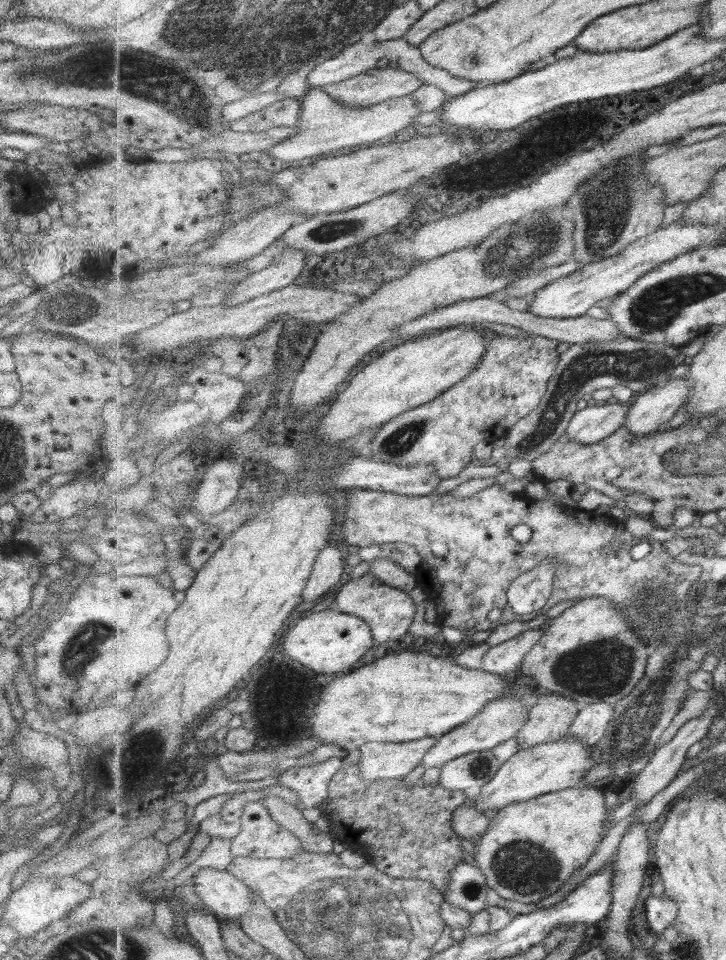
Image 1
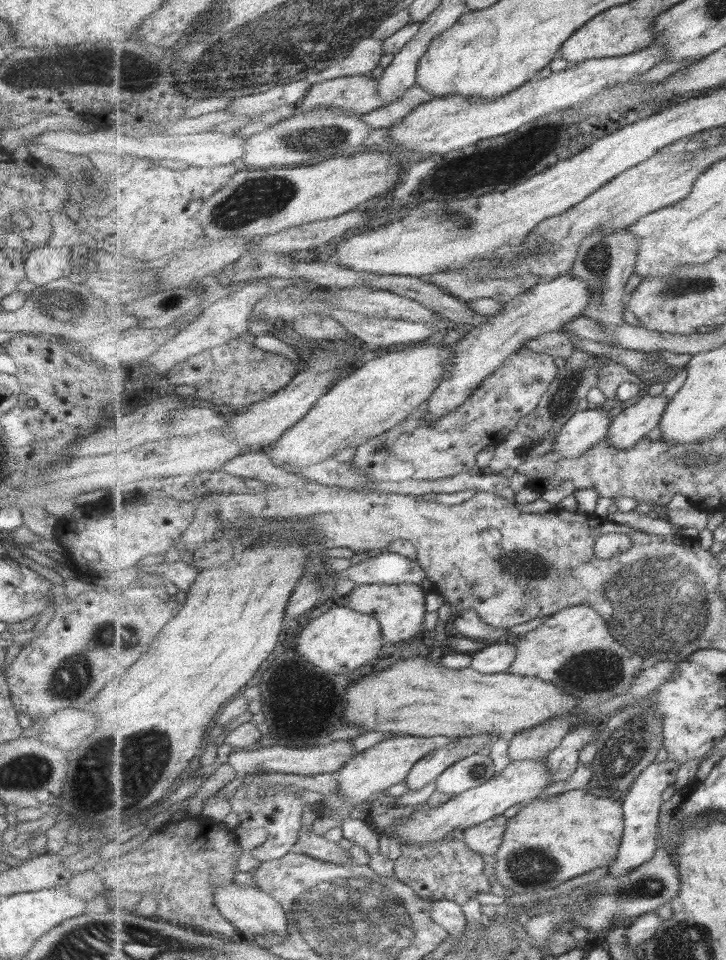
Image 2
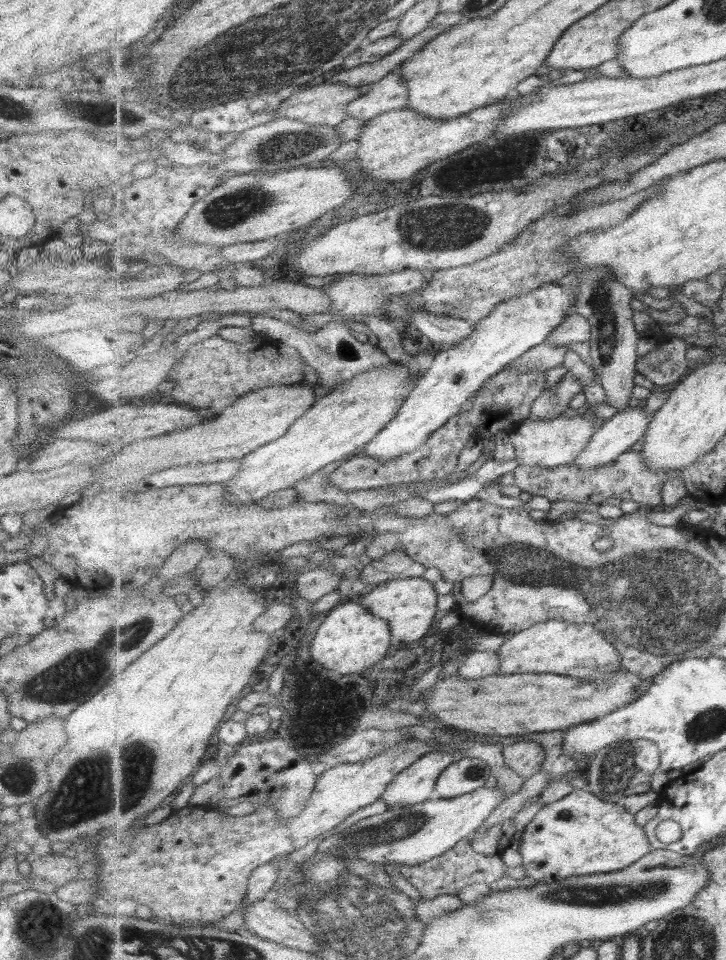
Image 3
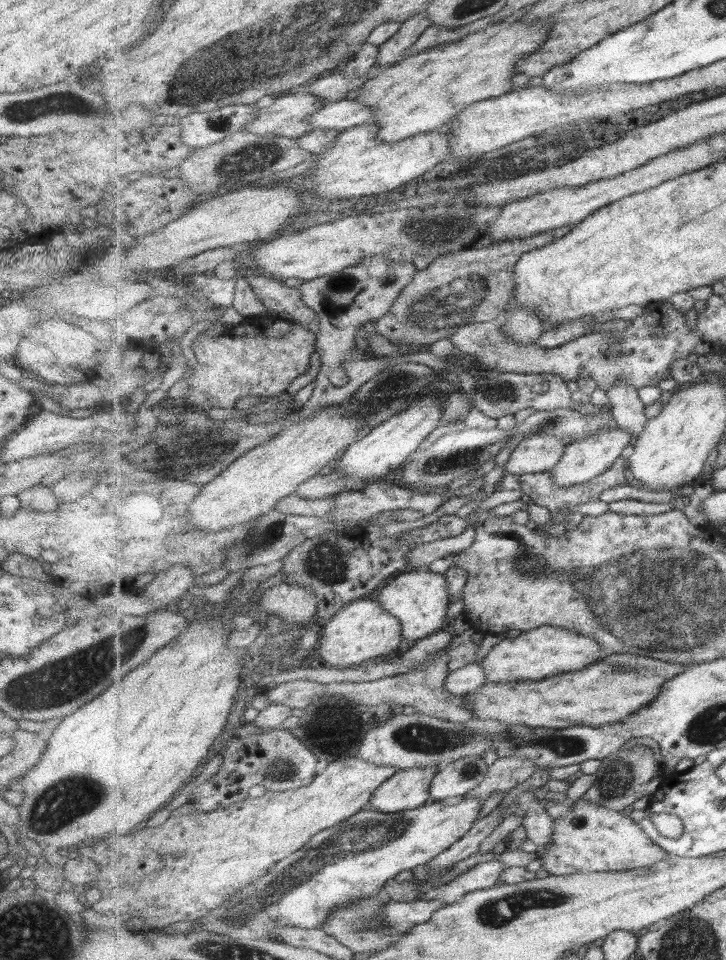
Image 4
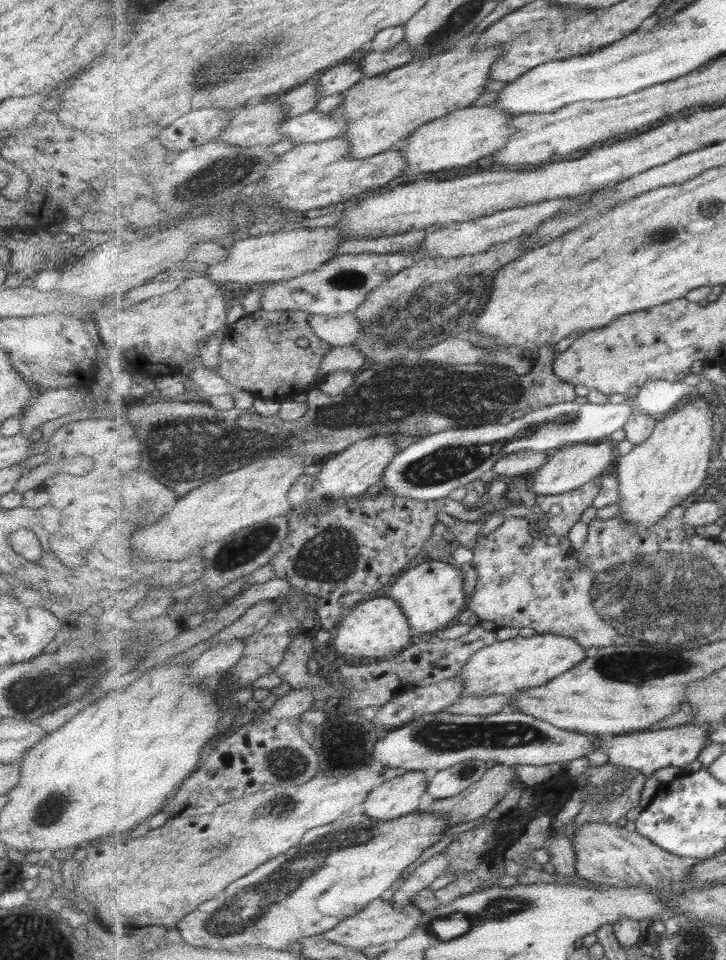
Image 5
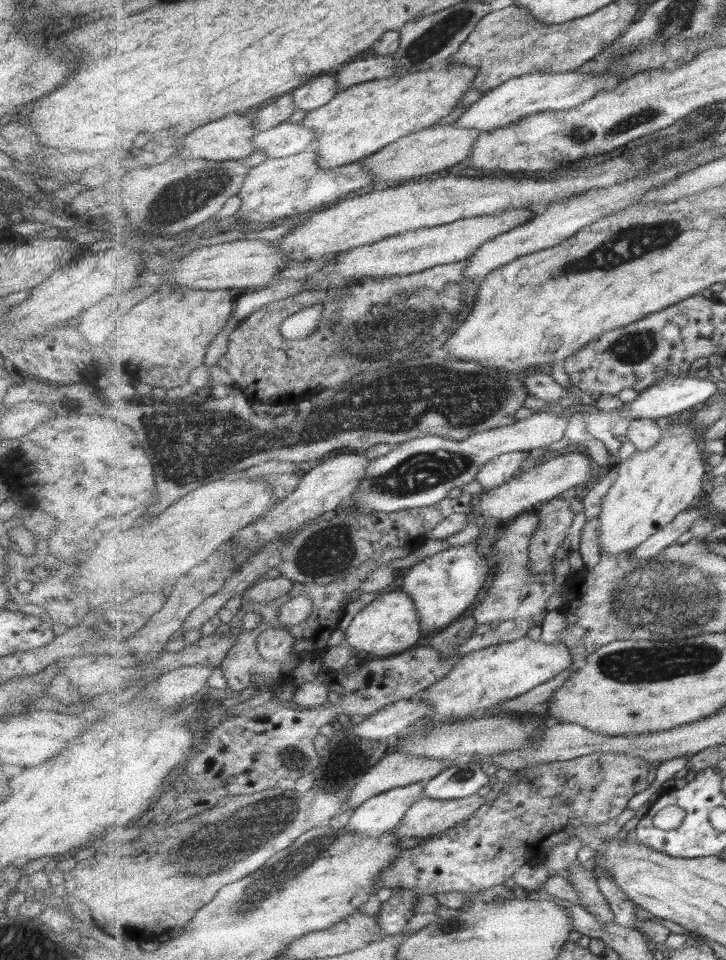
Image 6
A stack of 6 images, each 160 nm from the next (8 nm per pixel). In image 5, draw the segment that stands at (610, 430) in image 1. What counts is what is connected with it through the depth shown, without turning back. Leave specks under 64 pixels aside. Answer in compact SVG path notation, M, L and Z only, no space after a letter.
M523 449L512 452L495 463L494 475L496 478L508 479L512 476L532 475L546 466L548 461L545 452Z

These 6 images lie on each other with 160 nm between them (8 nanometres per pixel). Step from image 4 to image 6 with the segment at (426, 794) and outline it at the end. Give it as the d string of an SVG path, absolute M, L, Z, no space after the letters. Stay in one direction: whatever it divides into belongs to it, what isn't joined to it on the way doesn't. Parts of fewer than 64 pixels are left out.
M423 783L393 788L360 804L350 817L345 830L364 837L395 831L411 805L425 797Z

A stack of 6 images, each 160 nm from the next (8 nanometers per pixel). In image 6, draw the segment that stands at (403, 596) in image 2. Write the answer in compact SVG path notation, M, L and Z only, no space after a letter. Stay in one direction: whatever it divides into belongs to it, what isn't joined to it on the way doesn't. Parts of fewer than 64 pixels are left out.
M473 542L424 558L406 570L400 581L402 591L414 600L420 621L427 628L443 630L478 602L481 598L479 590L491 574L491 566L483 556L483 548Z

